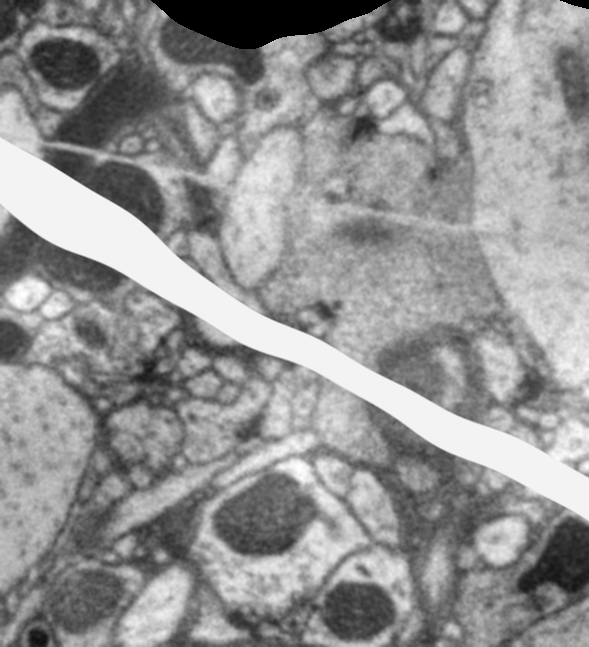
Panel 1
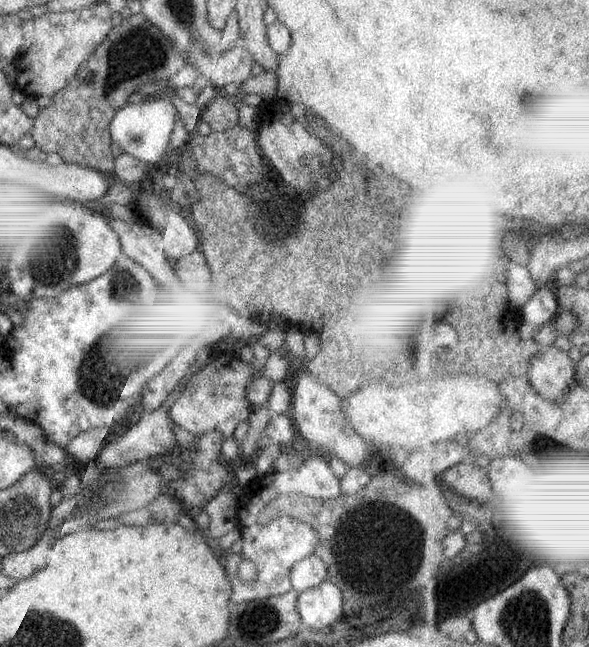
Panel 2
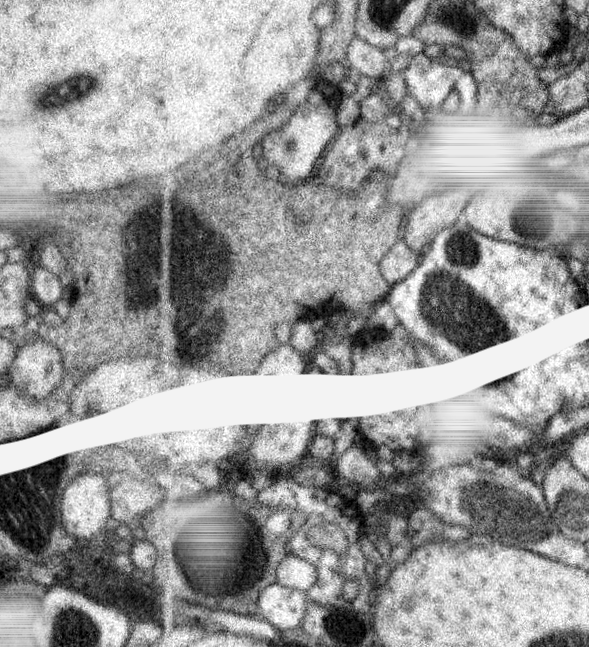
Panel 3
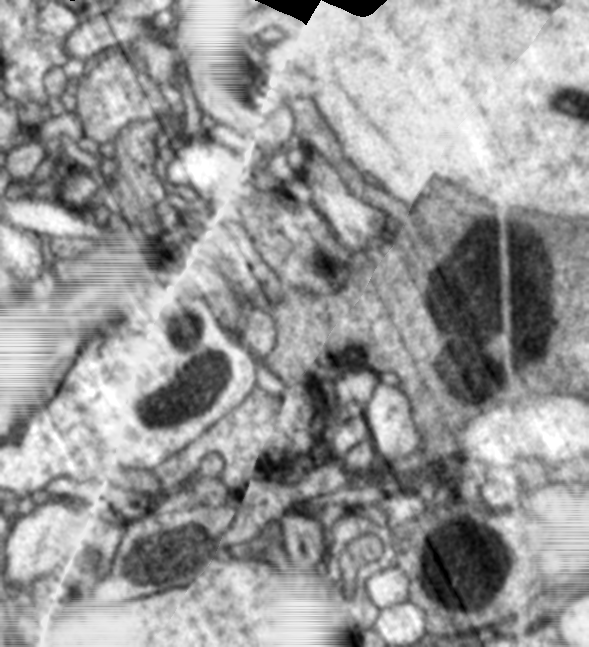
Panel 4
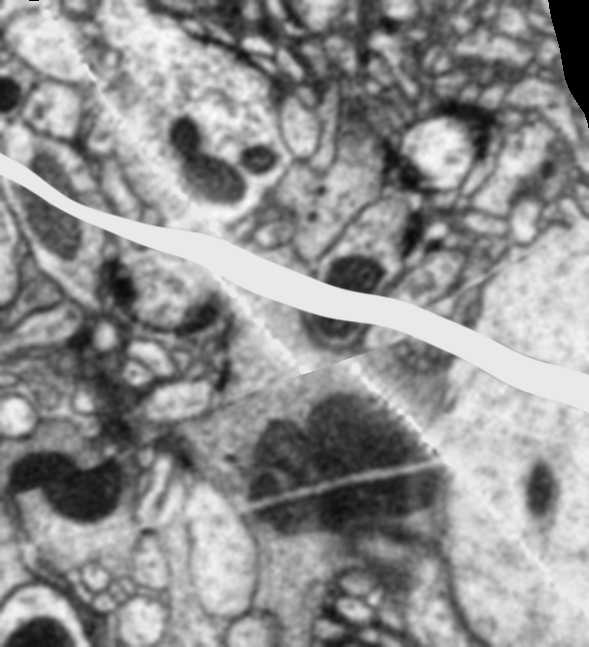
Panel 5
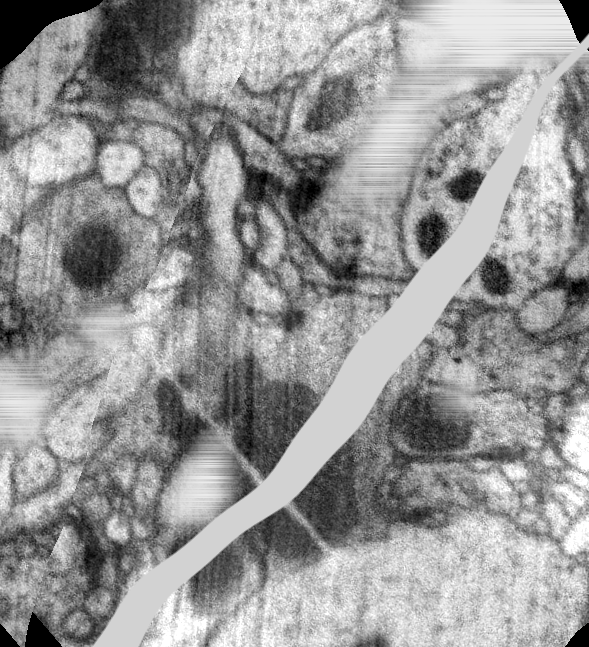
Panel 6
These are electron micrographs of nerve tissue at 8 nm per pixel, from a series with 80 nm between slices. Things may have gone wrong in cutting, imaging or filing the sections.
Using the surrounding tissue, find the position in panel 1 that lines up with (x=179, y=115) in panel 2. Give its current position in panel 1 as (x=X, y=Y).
(x=516, y=509)

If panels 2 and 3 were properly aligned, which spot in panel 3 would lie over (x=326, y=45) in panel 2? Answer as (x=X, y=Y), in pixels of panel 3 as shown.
(x=266, y=20)

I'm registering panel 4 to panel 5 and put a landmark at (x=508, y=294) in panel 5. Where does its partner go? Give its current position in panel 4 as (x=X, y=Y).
(x=364, y=148)

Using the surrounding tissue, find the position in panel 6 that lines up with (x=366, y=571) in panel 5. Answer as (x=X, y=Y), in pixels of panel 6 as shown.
(x=165, y=514)

